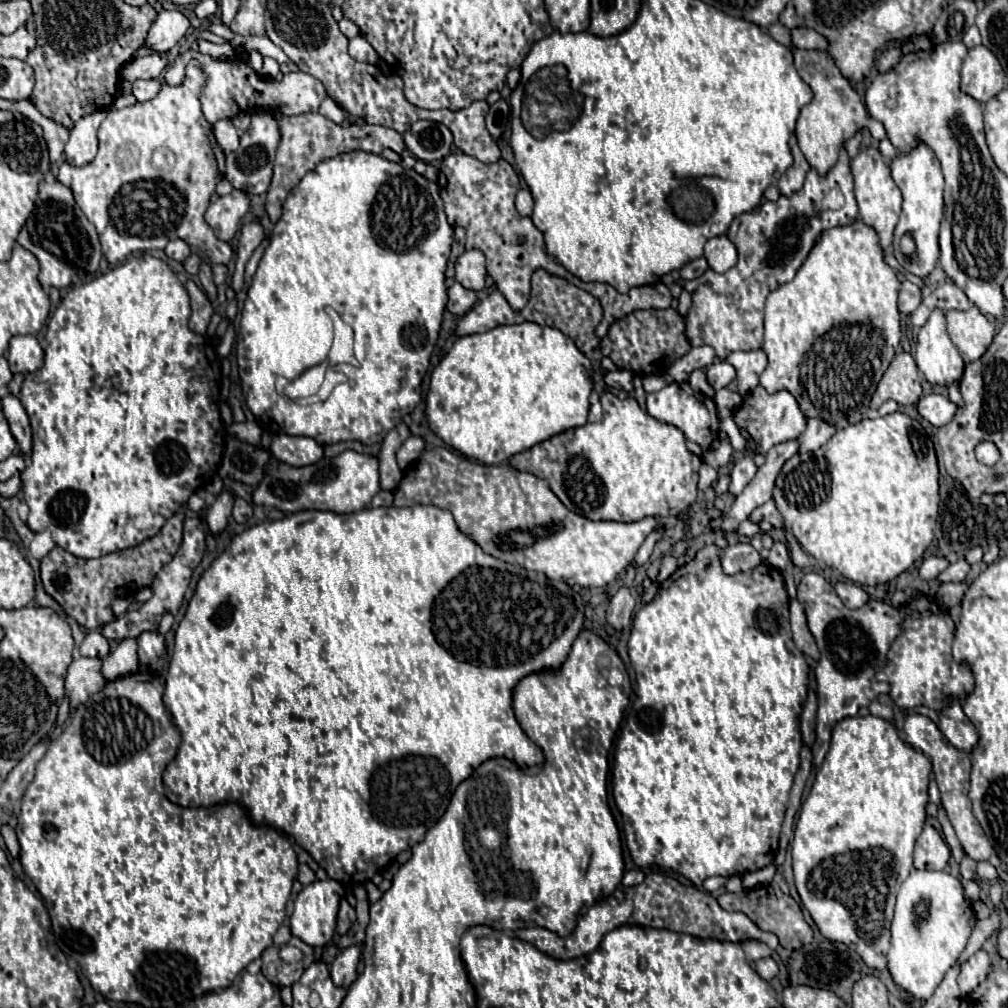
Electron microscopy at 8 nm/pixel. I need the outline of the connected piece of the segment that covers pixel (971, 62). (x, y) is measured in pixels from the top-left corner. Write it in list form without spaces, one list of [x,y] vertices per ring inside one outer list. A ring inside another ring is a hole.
[[[983,45],[969,49],[961,67],[961,91],[977,99],[979,103],[987,103],[1005,87],[1005,73]]]

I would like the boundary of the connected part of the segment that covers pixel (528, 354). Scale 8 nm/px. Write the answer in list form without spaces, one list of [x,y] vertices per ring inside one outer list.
[[[537,323],[503,325],[485,333],[465,335],[455,341],[431,375],[427,417],[431,429],[447,445],[485,465],[497,465],[561,431],[585,425],[591,391],[591,361],[569,337],[553,327],[541,327]]]

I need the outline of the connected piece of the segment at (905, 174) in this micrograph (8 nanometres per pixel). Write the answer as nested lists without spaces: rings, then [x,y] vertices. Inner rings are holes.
[[[919,141],[915,147],[911,147],[909,153],[897,153],[891,159],[889,169],[891,169],[891,177],[893,177],[895,185],[903,193],[903,209],[901,209],[901,217],[895,227],[895,239],[893,239],[895,257],[913,275],[927,277],[935,269],[935,263],[939,259],[937,235],[939,235],[939,223],[944,215],[943,194],[945,186],[943,175],[941,175],[941,163],[937,161],[935,153],[925,143]],[[903,233],[911,233],[915,239],[917,251],[913,255],[903,255],[899,251],[899,239]]]

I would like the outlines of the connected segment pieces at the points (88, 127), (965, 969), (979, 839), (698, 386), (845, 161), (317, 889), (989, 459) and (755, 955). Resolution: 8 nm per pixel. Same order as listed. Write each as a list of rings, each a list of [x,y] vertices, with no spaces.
[[[105,111],[93,113],[93,115],[77,121],[77,125],[71,129],[71,137],[65,145],[65,161],[69,165],[83,167],[95,159],[97,143],[99,143],[97,129],[103,119],[105,119]]]
[[[979,949],[975,955],[971,955],[969,961],[961,965],[961,973],[957,979],[961,995],[969,995],[973,989],[977,989],[987,979],[989,969],[991,969],[991,957],[985,949]]]
[[[917,713],[909,715],[905,719],[903,731],[905,731],[905,741],[911,747],[923,751],[931,759],[935,781],[937,781],[937,787],[939,787],[939,793],[941,793],[941,805],[947,811],[947,817],[949,817],[949,821],[951,821],[951,825],[953,825],[953,829],[955,829],[955,833],[959,837],[965,853],[975,861],[989,859],[991,853],[993,853],[993,847],[987,841],[979,821],[975,819],[971,799],[969,799],[969,773],[971,773],[969,755],[953,749],[953,745],[949,745],[949,741],[945,741],[943,733],[937,729],[937,725],[929,717],[923,717],[923,715],[917,715]]]
[[[699,369],[691,373],[689,385],[691,385],[691,389],[693,389],[693,391],[699,391],[699,393],[703,393],[705,397],[711,397],[711,395],[713,395],[713,387],[707,383],[707,377],[705,377],[705,373],[703,373],[703,371],[699,371]]]
[[[843,149],[837,165],[827,173],[827,177],[819,177],[817,171],[809,171],[803,189],[793,193],[793,197],[779,197],[775,203],[765,201],[759,209],[743,213],[741,217],[737,217],[731,223],[727,237],[737,247],[737,253],[739,253],[737,265],[733,269],[729,269],[727,273],[715,273],[713,269],[707,269],[699,279],[685,283],[685,289],[693,297],[693,305],[685,317],[687,341],[693,347],[703,345],[703,343],[711,345],[719,359],[727,359],[727,355],[733,351],[761,349],[761,345],[763,345],[763,307],[765,307],[767,295],[771,291],[779,289],[781,285],[793,281],[799,267],[809,257],[811,249],[817,245],[821,233],[825,233],[827,229],[833,229],[833,227],[851,225],[851,223],[855,223],[855,219],[857,219],[857,201],[853,195],[853,177],[851,177],[851,169],[849,169],[849,157]]]
[[[325,879],[325,881],[315,881],[307,885],[295,899],[293,913],[289,917],[291,933],[305,941],[311,947],[327,945],[335,933],[335,919],[337,919],[337,909],[339,909],[339,899],[345,896],[345,890],[337,881]]]
[[[985,441],[985,443],[977,445],[975,453],[977,453],[977,459],[979,459],[981,463],[989,465],[989,467],[993,467],[993,465],[997,463],[997,459],[999,459],[999,453],[997,453],[997,447],[995,447],[993,443],[989,443],[989,441]]]
[[[743,941],[741,947],[743,947],[743,951],[745,951],[747,961],[757,961],[757,959],[763,959],[763,957],[771,957],[771,953],[773,953],[773,951],[771,951],[765,943],[761,943],[761,941]]]

